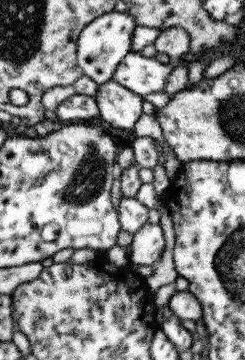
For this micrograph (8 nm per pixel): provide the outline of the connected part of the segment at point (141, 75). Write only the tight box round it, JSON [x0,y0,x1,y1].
[111,52,182,97]

